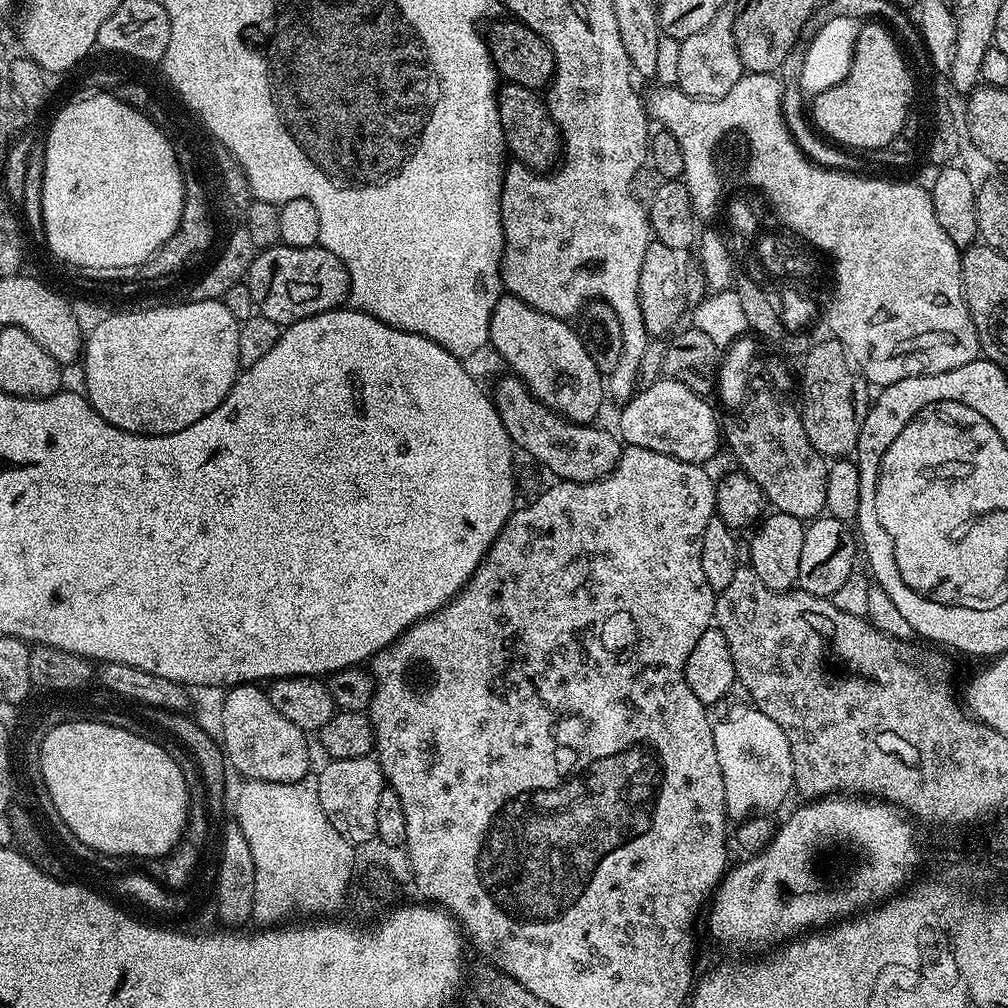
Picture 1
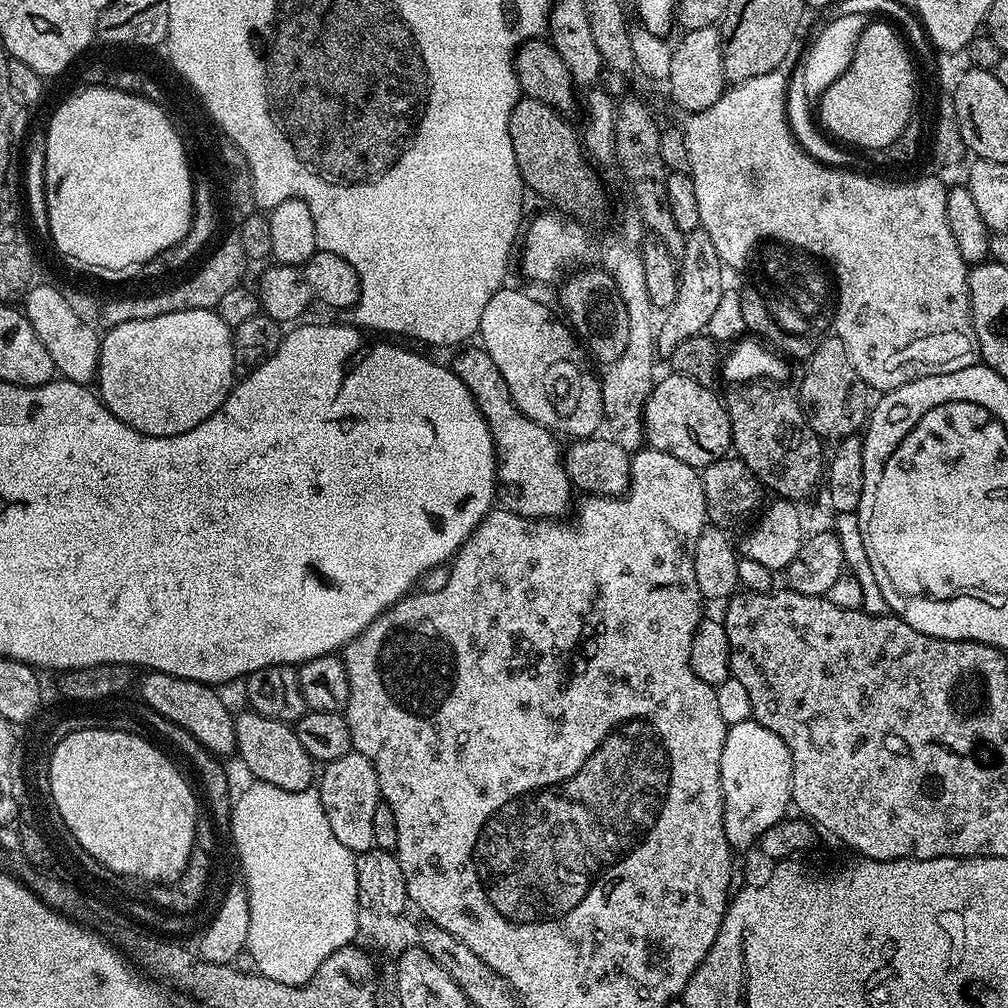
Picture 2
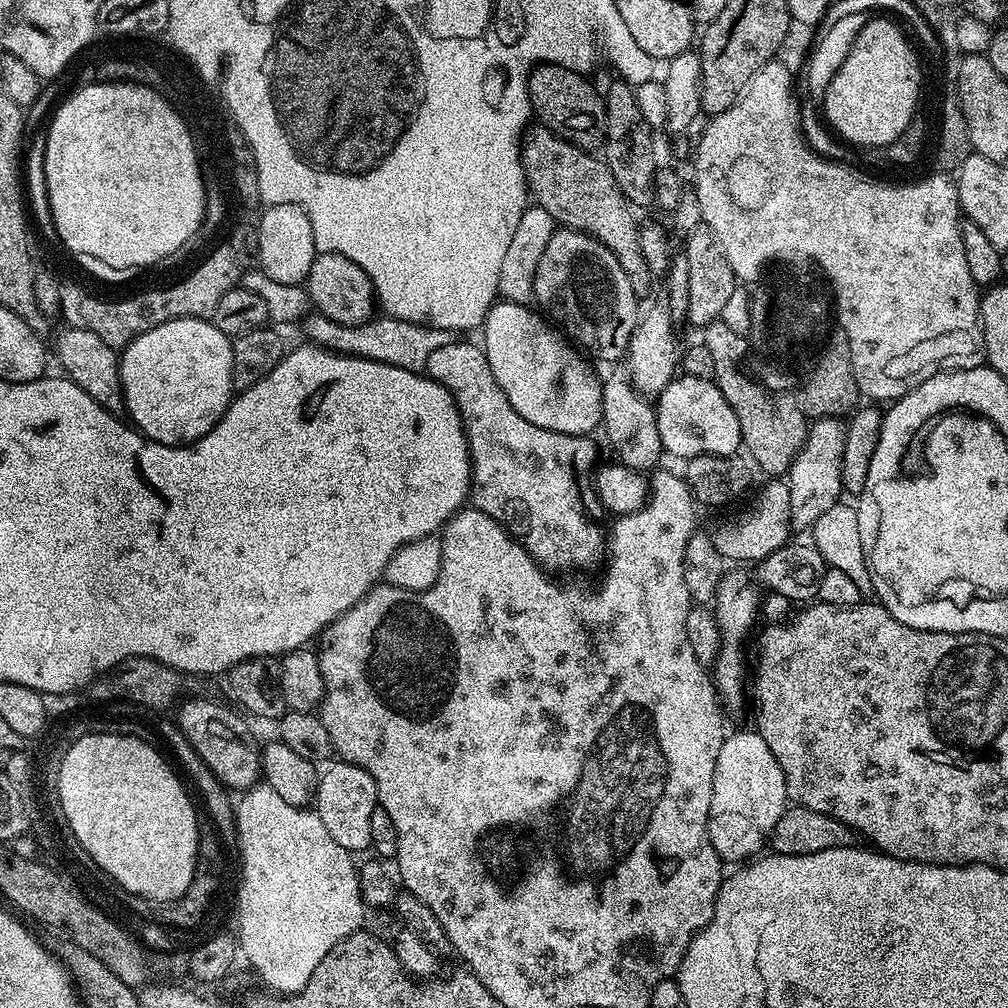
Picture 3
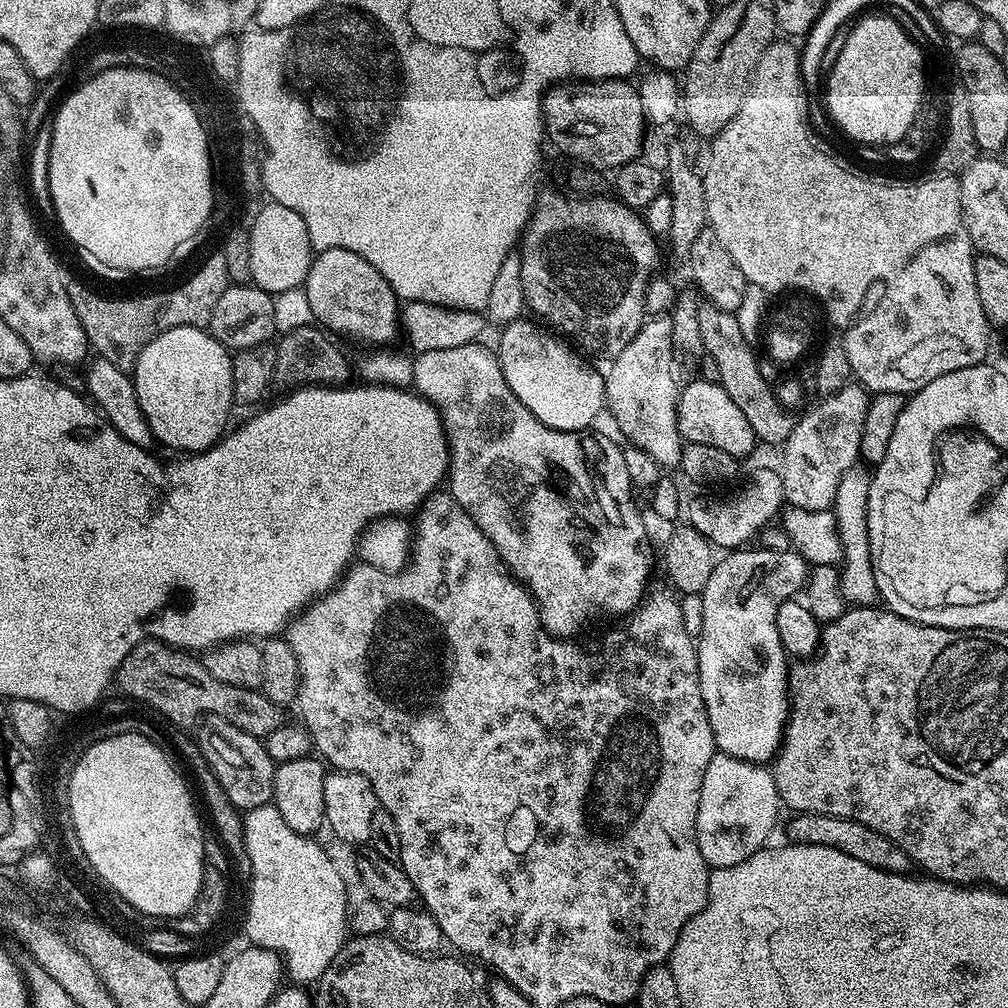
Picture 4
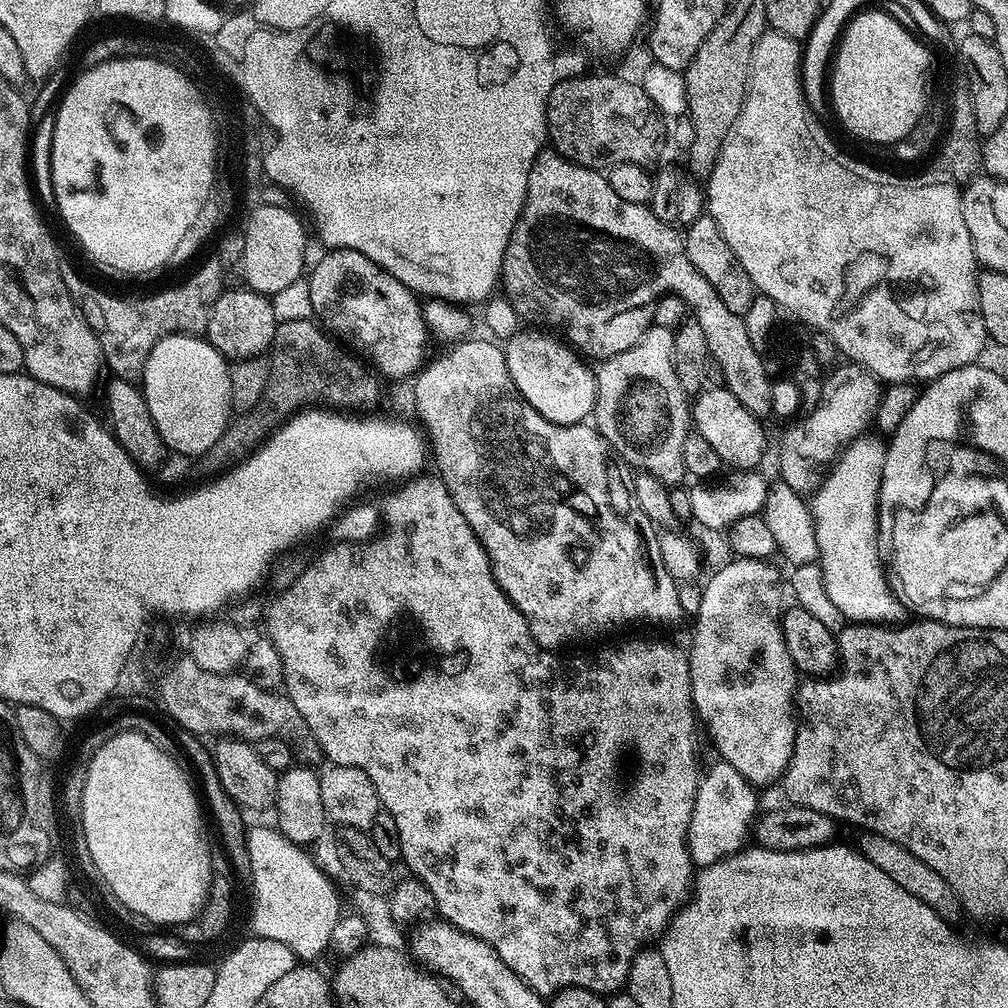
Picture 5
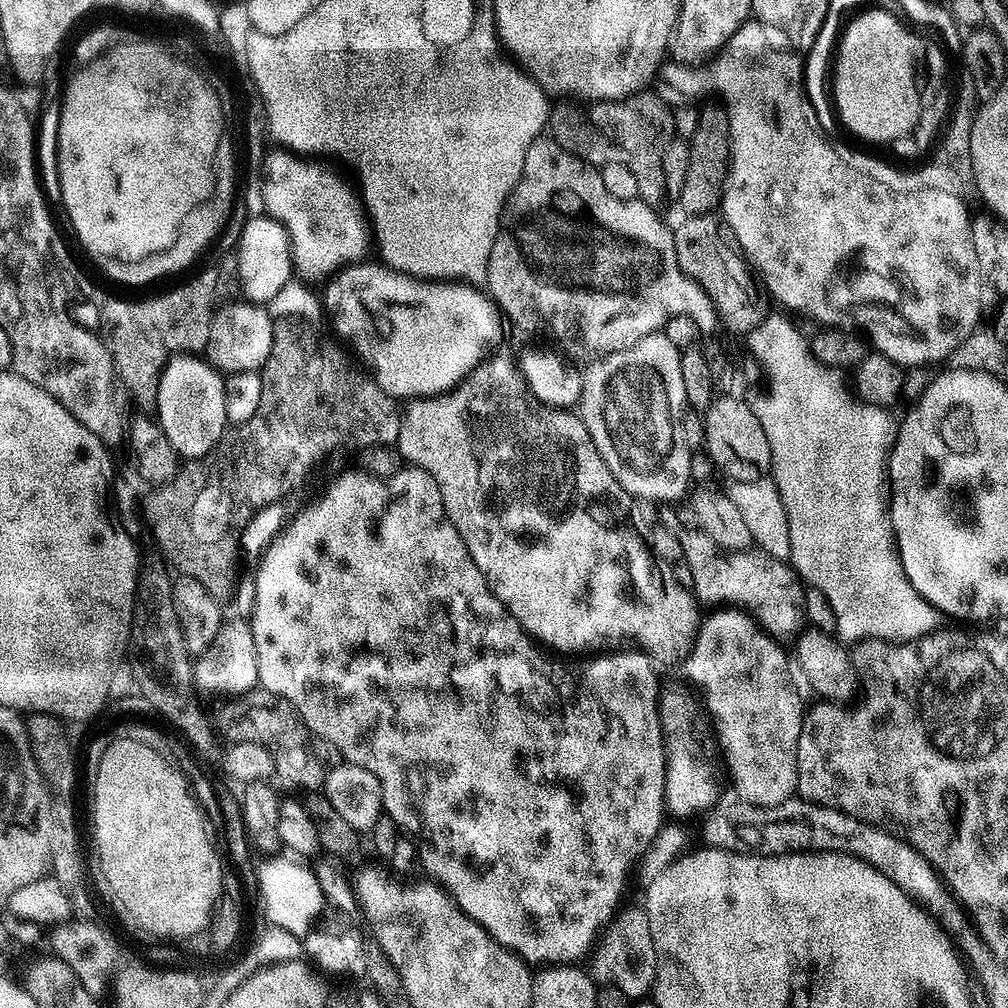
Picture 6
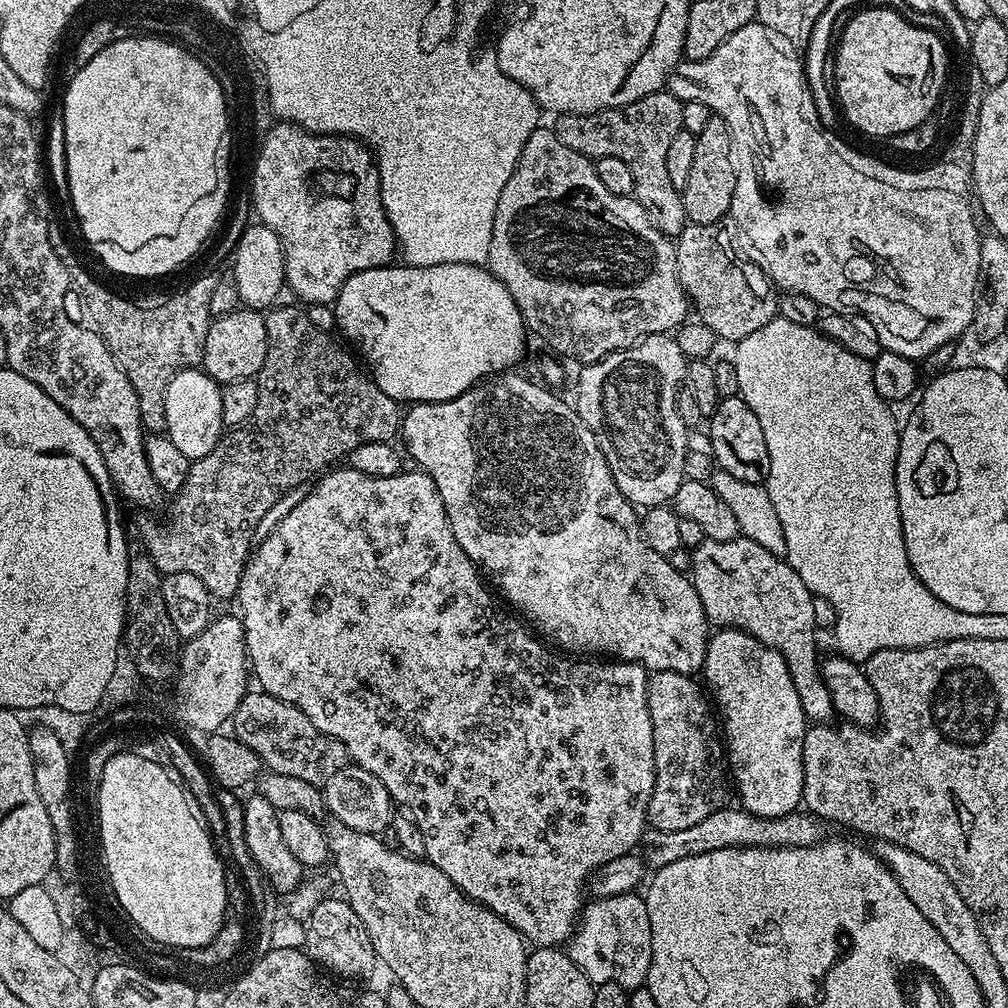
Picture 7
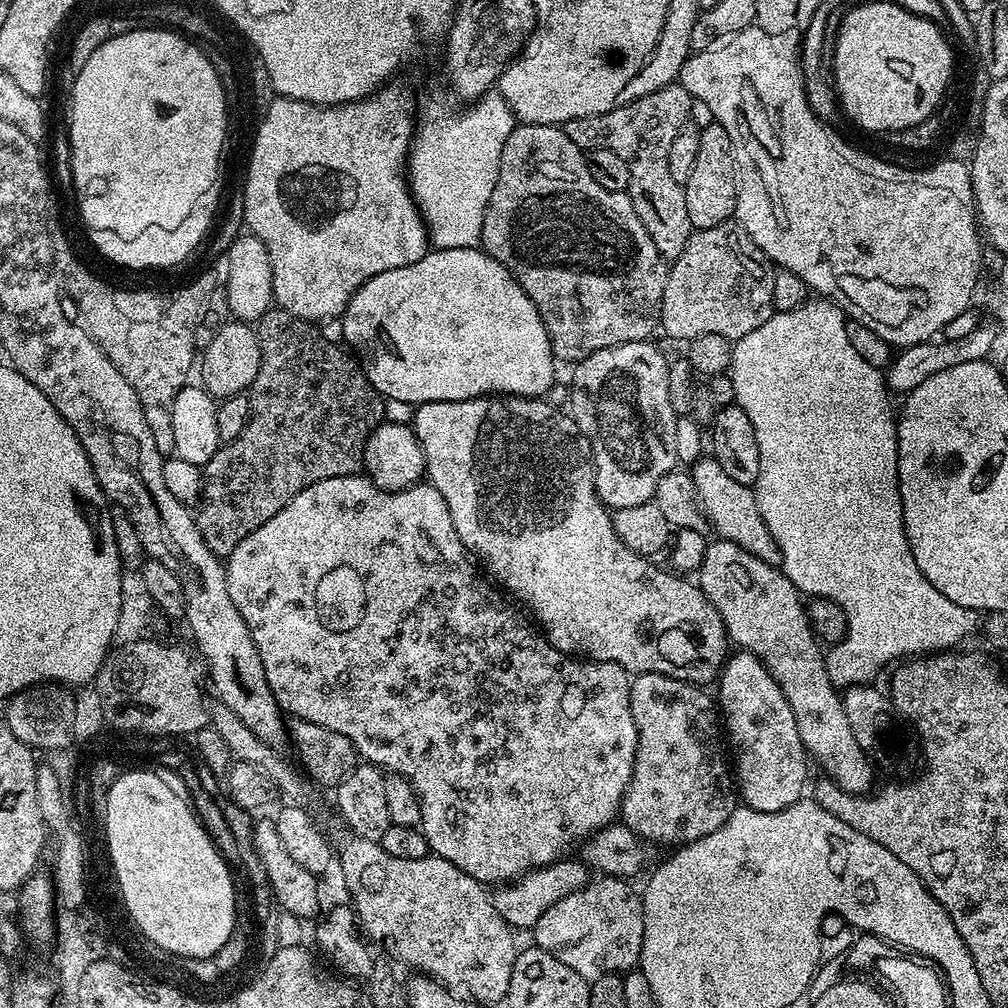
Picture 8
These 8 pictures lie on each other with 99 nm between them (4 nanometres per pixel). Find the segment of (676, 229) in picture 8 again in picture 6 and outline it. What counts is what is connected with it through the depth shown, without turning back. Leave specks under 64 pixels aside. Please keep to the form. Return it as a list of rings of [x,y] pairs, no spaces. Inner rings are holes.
[[[652,90],[633,92],[623,100],[597,100],[592,103],[568,102],[560,104],[550,112],[550,136],[570,154],[587,164],[599,166],[618,162],[627,166],[634,178],[638,178],[639,199],[646,204],[660,206],[665,203],[662,154],[674,139],[672,132],[676,120],[668,104]]]

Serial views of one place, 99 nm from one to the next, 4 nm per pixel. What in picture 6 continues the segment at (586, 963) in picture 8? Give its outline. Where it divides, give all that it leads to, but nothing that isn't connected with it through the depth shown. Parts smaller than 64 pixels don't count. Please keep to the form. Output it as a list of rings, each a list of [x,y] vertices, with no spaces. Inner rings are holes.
[[[637,910],[629,916],[624,915],[619,915],[603,935],[602,947],[599,949],[600,961],[596,964],[594,976],[597,981],[622,990],[622,994],[626,994],[629,1000],[635,1002],[647,997],[655,989],[658,958],[654,950],[654,938],[650,938],[647,912]]]

